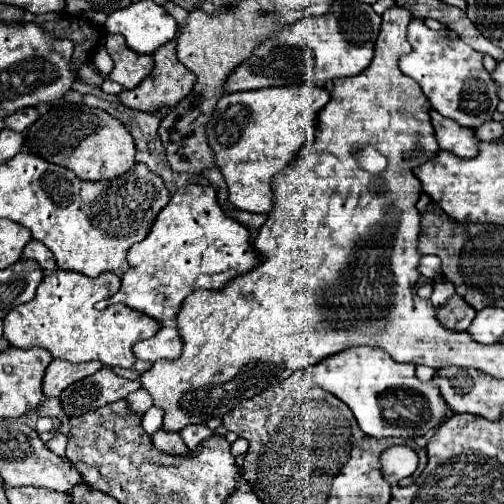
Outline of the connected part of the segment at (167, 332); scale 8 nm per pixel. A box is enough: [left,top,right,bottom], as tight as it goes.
[132,325,180,361]

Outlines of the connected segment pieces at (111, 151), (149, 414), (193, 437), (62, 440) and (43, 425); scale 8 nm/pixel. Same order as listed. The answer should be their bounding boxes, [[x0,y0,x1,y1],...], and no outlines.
[[24,103,136,181],[142,407,162,435],[180,423,212,451],[48,433,68,459],[36,417,58,433]]

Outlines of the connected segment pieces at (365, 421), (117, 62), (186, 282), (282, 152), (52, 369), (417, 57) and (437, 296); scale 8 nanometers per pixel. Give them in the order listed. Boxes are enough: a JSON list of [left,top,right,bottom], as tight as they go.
[[312,347,448,437],[106,35,154,89],[96,185,260,323],[206,85,328,213],[44,359,104,397],[400,19,498,127],[430,277,454,307]]

